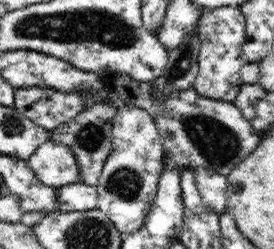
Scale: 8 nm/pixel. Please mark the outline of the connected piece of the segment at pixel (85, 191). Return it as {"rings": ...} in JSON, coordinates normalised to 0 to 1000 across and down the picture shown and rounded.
{"rings":[[[299,731],[212,755],[212,851],[288,851],[358,831],[358,755]]]}

